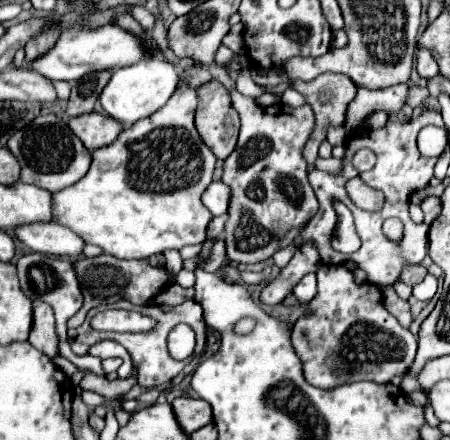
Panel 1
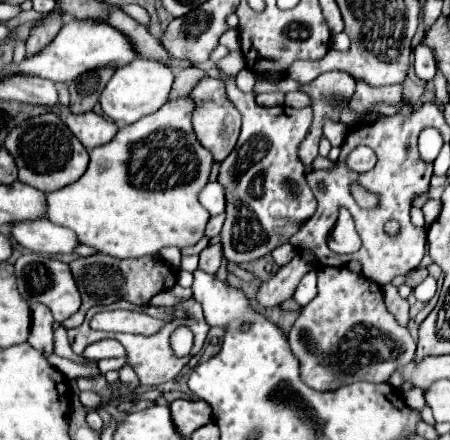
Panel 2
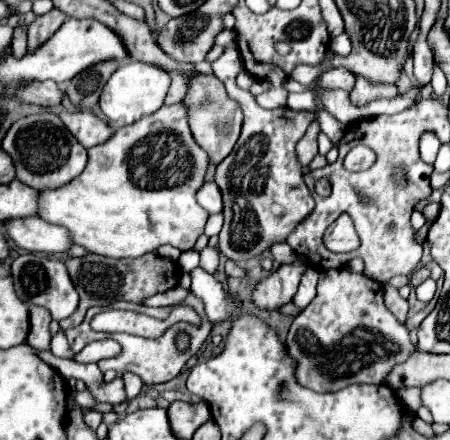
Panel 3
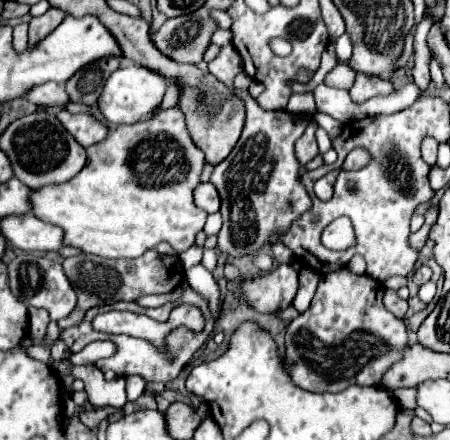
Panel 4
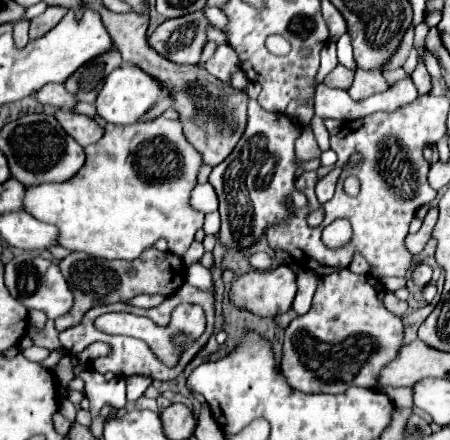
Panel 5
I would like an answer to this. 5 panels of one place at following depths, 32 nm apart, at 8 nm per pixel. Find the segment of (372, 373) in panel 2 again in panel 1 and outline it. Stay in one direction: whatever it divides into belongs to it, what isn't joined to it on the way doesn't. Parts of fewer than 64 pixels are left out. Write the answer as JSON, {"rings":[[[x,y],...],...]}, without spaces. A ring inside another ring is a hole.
{"rings":[[[320,266],[316,274],[318,274],[318,294],[314,300],[310,300],[304,314],[296,320],[292,328],[292,348],[296,348],[296,352],[300,354],[304,378],[308,380],[308,384],[330,390],[358,380],[390,382],[392,376],[412,366],[418,348],[416,338],[410,334],[408,328],[400,326],[398,320],[384,308],[382,302],[384,298],[378,286],[368,282],[358,284],[354,280],[354,272],[350,272],[346,266]]]}

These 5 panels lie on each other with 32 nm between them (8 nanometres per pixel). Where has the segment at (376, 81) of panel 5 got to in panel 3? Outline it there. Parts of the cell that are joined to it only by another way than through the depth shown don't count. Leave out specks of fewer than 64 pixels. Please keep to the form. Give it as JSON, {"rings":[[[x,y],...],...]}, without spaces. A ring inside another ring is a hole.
{"rings":[[[356,78],[356,84],[350,92],[350,100],[356,106],[364,106],[370,100],[376,98],[394,98],[398,94],[398,88],[394,84],[372,84],[370,80]]]}

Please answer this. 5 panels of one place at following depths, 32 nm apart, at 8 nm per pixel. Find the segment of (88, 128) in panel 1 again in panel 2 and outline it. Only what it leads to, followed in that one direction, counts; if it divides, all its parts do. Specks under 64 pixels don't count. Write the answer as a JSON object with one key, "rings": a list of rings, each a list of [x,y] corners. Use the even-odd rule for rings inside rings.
{"rings":[[[94,112],[84,114],[64,114],[64,122],[70,128],[70,132],[84,144],[84,148],[96,148],[112,140],[116,136],[118,128],[114,122],[104,120],[102,116]]]}

